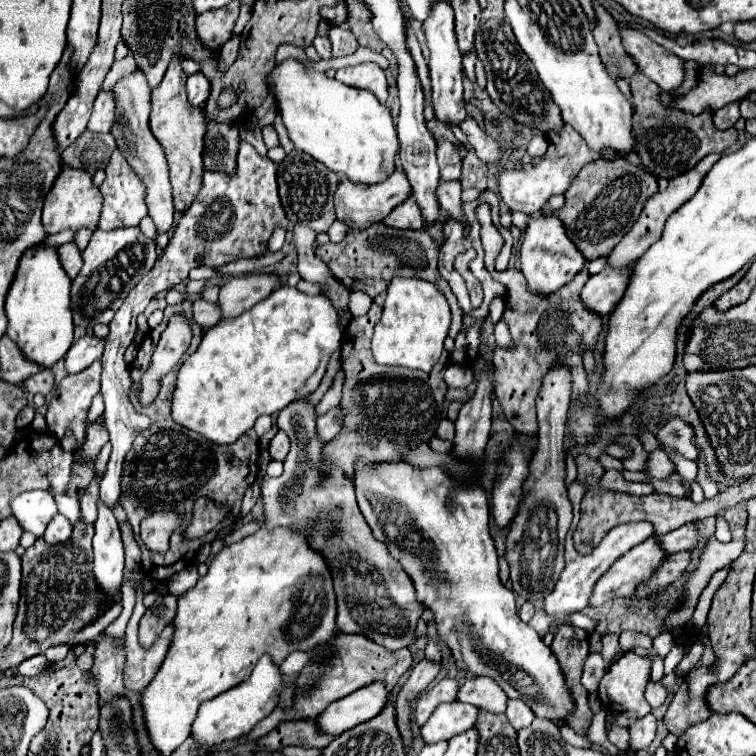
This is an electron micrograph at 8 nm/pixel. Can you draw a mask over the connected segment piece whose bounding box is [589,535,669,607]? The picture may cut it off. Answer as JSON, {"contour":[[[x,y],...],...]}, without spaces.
{"contour":[[[651,535],[613,563],[613,567],[595,585],[589,605],[599,607],[609,599],[635,593],[657,573],[657,569],[667,557],[669,553],[663,551],[661,543],[655,539],[655,535]]]}

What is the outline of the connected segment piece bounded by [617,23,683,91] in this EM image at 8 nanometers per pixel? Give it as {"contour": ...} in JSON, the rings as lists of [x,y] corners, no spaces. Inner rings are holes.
{"contour":[[[623,23],[617,25],[619,35],[623,35],[623,47],[641,73],[655,81],[663,91],[673,91],[683,81],[683,59],[653,43],[645,33],[631,29]]]}

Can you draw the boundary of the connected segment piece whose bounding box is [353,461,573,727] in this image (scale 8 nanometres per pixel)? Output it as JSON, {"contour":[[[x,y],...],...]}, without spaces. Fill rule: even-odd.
{"contour":[[[355,463],[355,491],[359,509],[369,523],[375,539],[387,545],[389,553],[401,563],[413,581],[419,603],[435,613],[437,633],[449,647],[457,667],[471,671],[473,675],[489,675],[509,699],[525,701],[537,717],[551,719],[555,725],[563,725],[563,719],[573,711],[571,695],[565,687],[563,671],[543,643],[543,639],[523,623],[517,615],[515,595],[499,581],[499,559],[495,541],[489,531],[489,501],[479,483],[455,485],[447,473],[439,467],[417,469],[409,463],[381,463],[363,465]],[[445,501],[453,501],[453,509],[445,507]]]}

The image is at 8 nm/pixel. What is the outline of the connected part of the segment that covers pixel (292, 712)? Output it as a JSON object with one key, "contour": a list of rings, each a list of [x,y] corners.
{"contour":[[[337,633],[333,637],[333,647],[335,647],[335,655],[331,659],[331,667],[327,669],[327,673],[319,679],[319,683],[307,693],[307,695],[299,695],[297,701],[293,703],[291,709],[287,711],[281,711],[279,707],[269,715],[265,717],[261,723],[257,723],[257,727],[249,733],[249,739],[259,739],[263,735],[267,735],[273,727],[277,727],[281,721],[285,719],[315,719],[315,715],[319,715],[329,703],[341,699],[341,697],[347,697],[351,693],[355,693],[357,689],[365,687],[365,685],[371,685],[375,681],[381,681],[385,683],[387,691],[391,691],[399,677],[411,669],[413,665],[413,657],[411,657],[411,651],[407,647],[399,649],[399,651],[389,651],[385,649],[383,645],[377,645],[375,641],[367,639],[365,635],[345,635],[345,633]]]}

